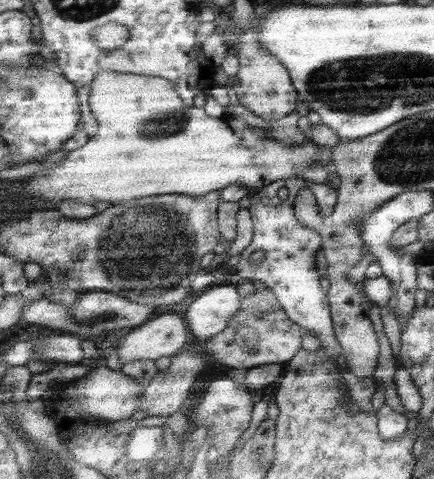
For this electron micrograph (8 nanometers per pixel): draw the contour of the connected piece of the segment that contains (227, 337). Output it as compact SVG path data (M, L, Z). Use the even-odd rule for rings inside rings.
M269 288L261 292L253 292L247 298L241 298L241 308L237 310L235 318L227 322L227 330L223 334L217 334L215 338L207 340L207 354L213 354L213 358L219 364L225 364L229 368L257 368L257 366L269 366L269 364L287 364L295 352L299 352L303 332L297 328L291 320L287 320L287 314L275 300L273 292Z

